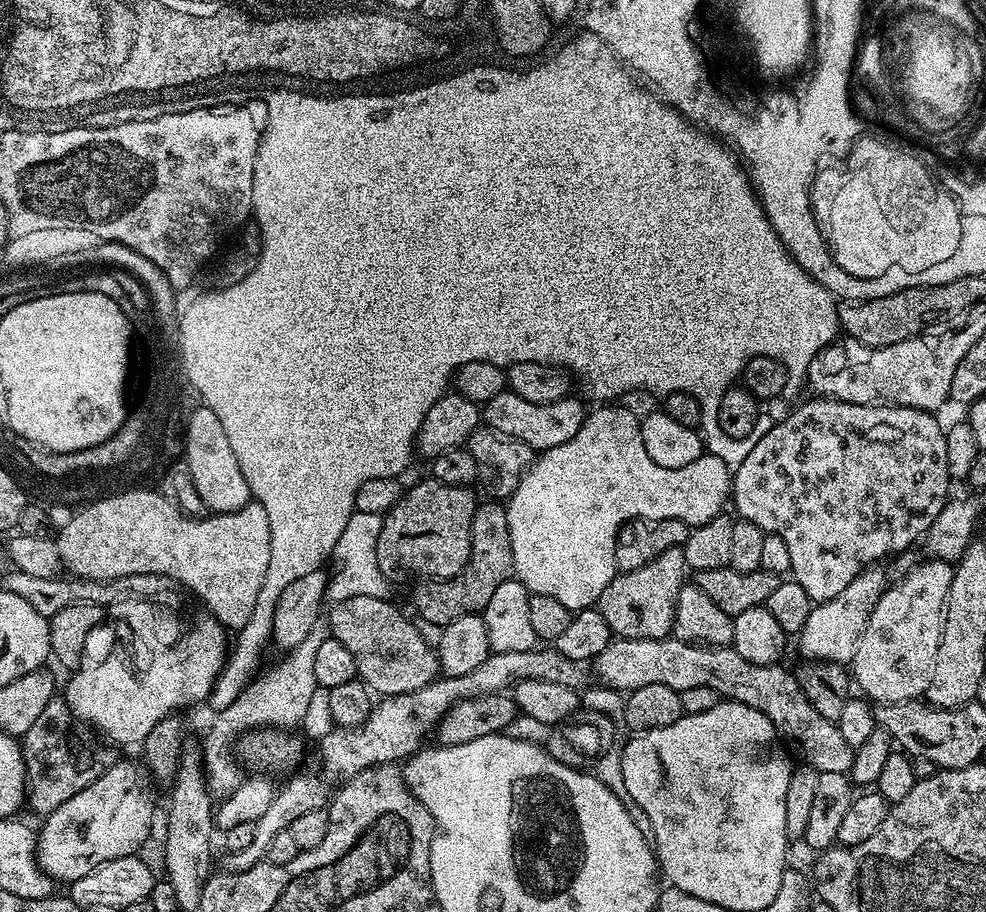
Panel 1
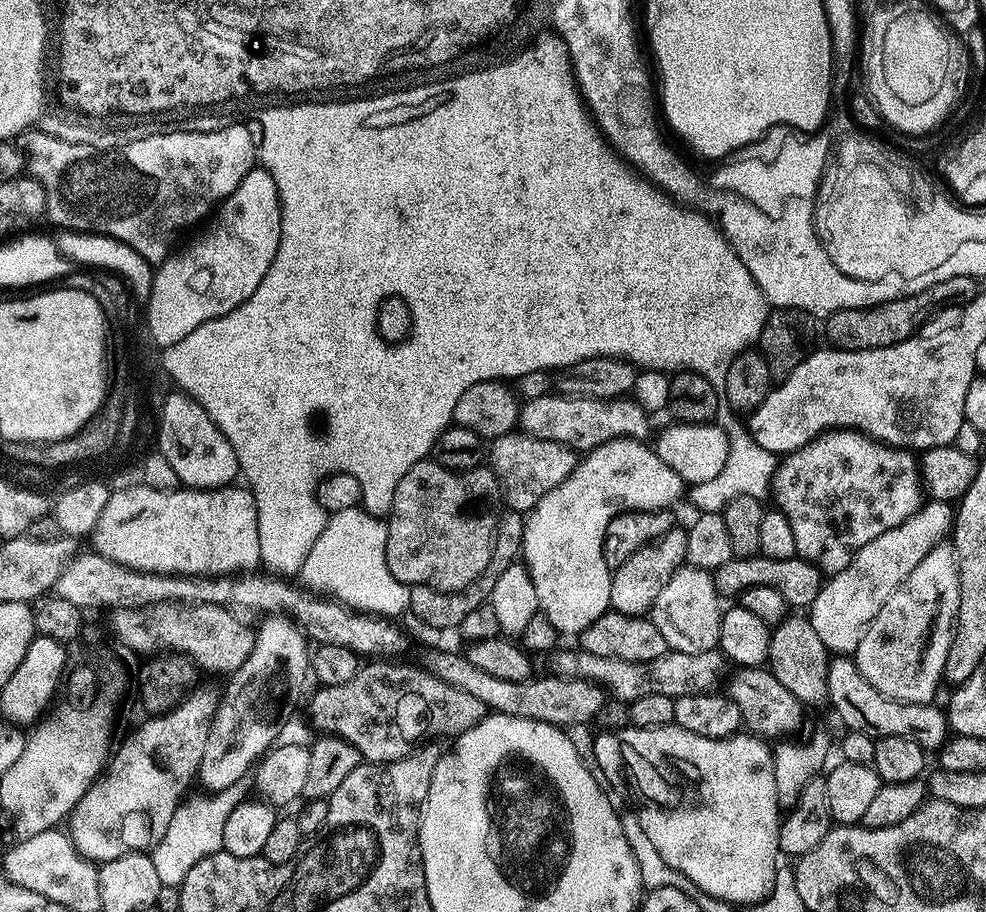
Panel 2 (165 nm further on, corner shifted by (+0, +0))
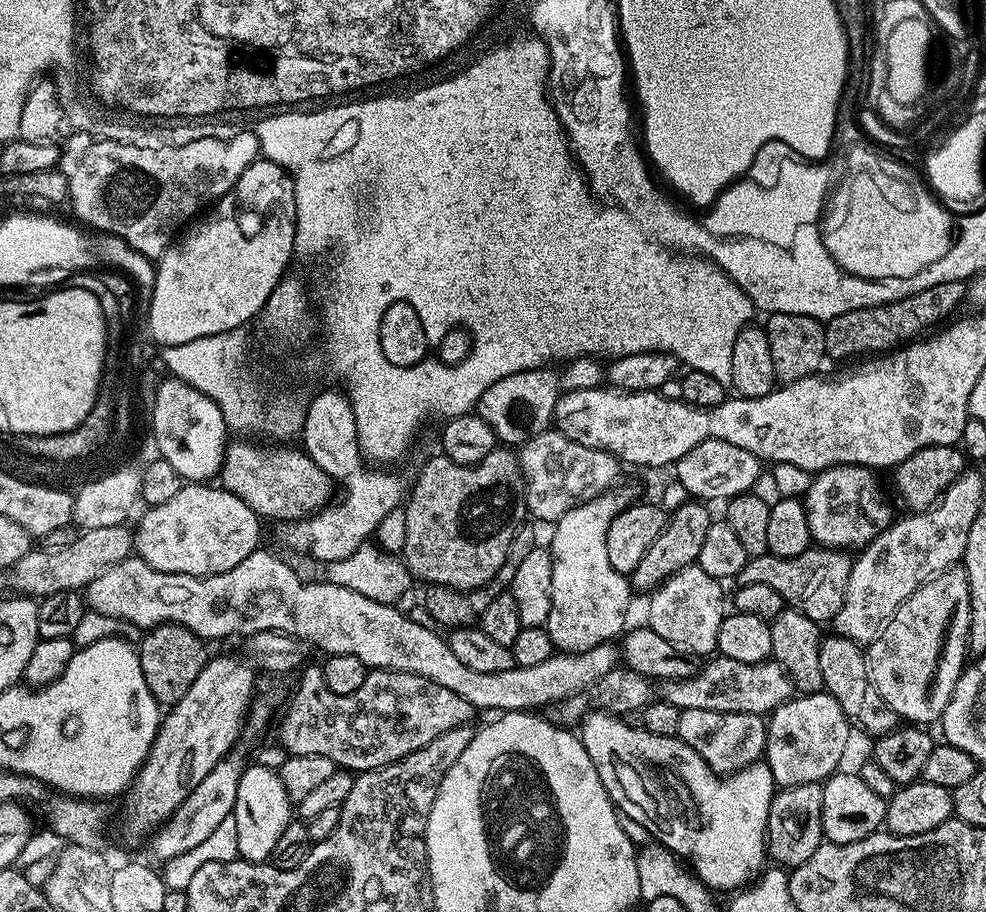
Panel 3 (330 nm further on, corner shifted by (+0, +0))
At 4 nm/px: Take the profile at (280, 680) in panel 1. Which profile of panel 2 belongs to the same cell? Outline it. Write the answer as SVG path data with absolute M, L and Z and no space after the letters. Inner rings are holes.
M356 505L347 510L340 510L329 515L327 523L324 524L322 534L318 536L310 553L303 562L299 574L301 585L307 590L322 598L333 599L337 603L351 606L353 611L363 612L365 615L375 615L381 618L396 618L404 614L410 602L410 586L398 582L389 568L386 566L386 534L387 523L368 512L364 507Z

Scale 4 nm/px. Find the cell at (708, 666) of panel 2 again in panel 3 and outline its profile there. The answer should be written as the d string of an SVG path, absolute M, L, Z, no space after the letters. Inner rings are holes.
M716 654L705 664L708 665L705 668L703 665L692 676L681 680L659 681L659 699L682 710L718 710L764 716L771 714L779 704L786 703L794 695L794 685L788 677L788 671L771 658L762 662L734 662L734 658Z

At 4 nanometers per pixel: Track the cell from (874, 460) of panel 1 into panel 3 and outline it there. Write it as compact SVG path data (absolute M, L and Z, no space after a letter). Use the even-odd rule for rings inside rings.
M839 464L815 473L808 493L802 496L810 534L821 548L863 550L877 534L894 522L892 508L880 493L880 480L875 471L861 464Z

